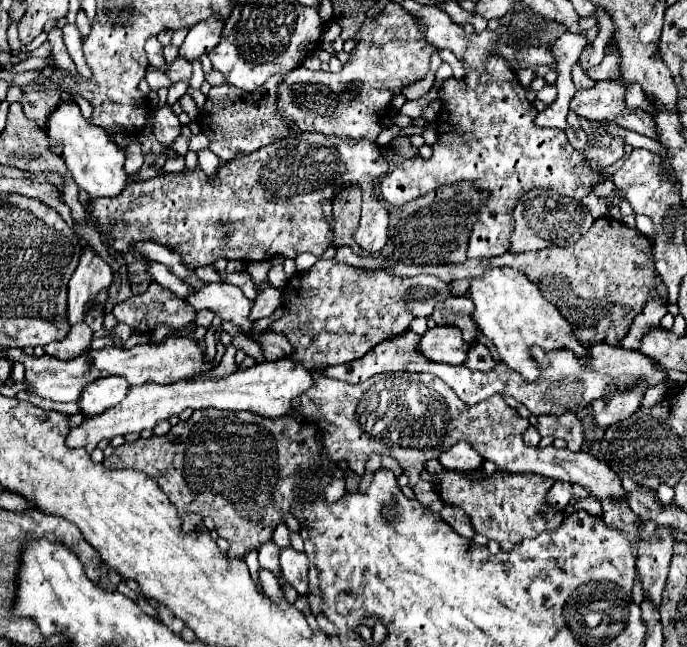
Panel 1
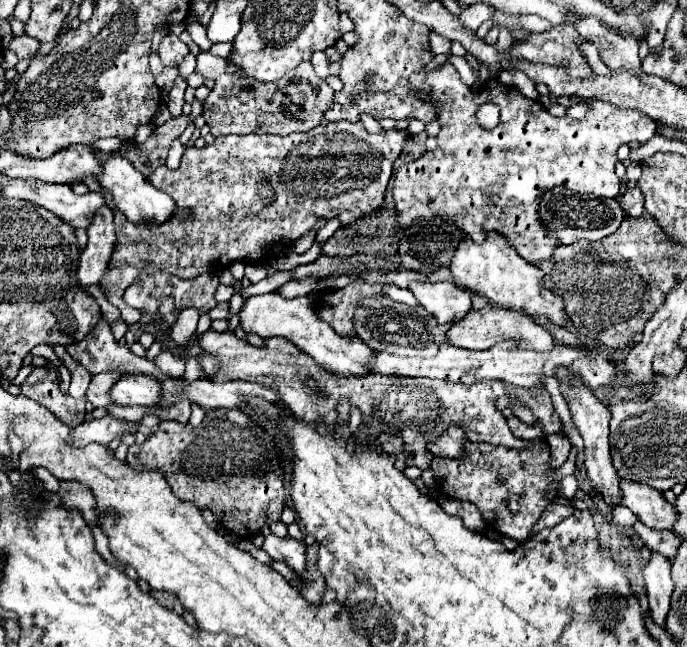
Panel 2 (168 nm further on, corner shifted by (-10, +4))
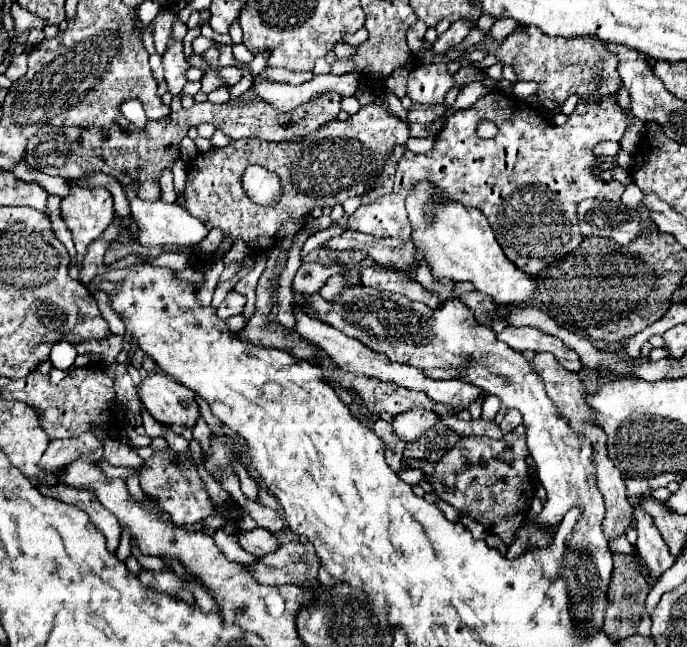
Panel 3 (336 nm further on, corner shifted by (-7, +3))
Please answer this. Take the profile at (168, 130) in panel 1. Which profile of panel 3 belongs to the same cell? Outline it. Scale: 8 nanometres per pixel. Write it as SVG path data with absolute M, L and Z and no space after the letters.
M171 37L165 53L163 53L163 67L165 67L165 81L167 81L167 91L173 95L179 95L187 83L187 59L183 53L183 41Z

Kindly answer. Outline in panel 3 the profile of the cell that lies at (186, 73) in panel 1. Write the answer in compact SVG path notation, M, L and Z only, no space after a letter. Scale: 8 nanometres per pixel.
M163 7L157 17L153 19L153 39L155 39L155 47L157 53L163 55L169 43L169 35L171 35L171 25L173 25L175 13L169 7Z

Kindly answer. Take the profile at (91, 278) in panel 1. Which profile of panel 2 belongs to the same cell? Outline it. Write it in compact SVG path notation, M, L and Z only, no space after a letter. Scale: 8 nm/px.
M108 206L96 212L92 224L88 226L88 244L80 254L78 264L78 282L82 286L100 284L100 278L106 274L116 246L116 232L112 222L112 210Z

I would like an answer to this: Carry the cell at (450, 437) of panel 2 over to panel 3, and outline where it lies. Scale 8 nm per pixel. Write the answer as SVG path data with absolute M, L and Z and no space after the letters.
M409 409L393 417L393 433L403 441L417 441L437 421L437 415L425 409Z

